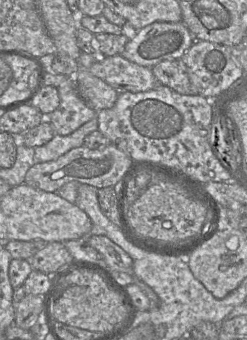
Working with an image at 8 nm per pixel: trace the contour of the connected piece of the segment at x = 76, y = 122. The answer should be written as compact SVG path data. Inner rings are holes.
M69 78L67 83L57 87L60 104L53 112L44 115L57 135L66 136L97 116L80 97L76 83Z

